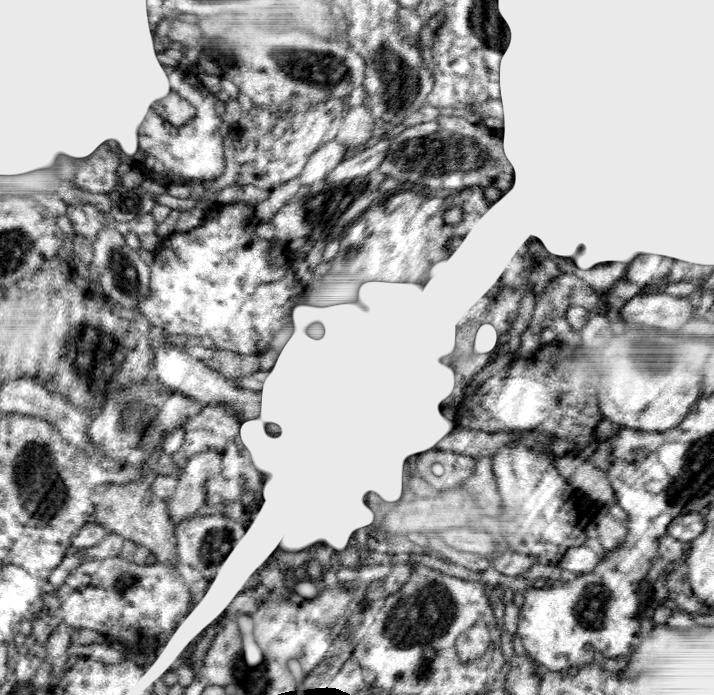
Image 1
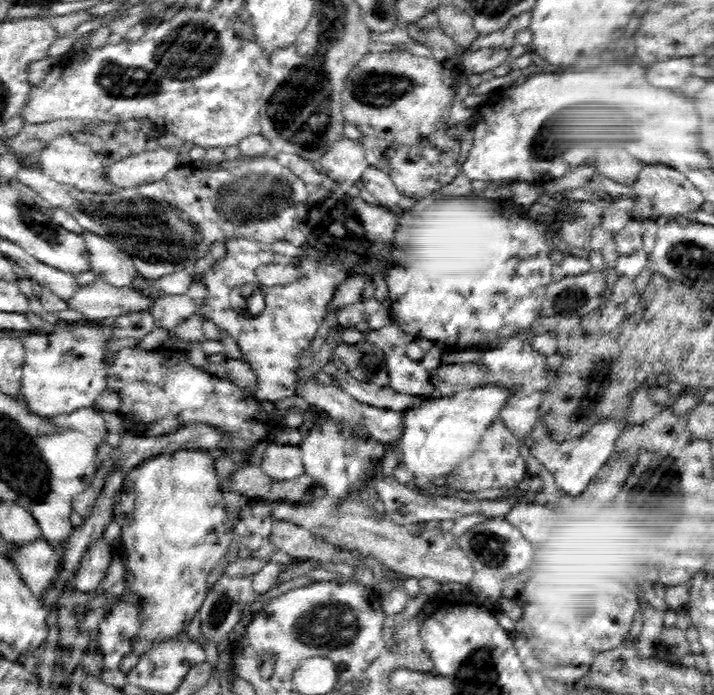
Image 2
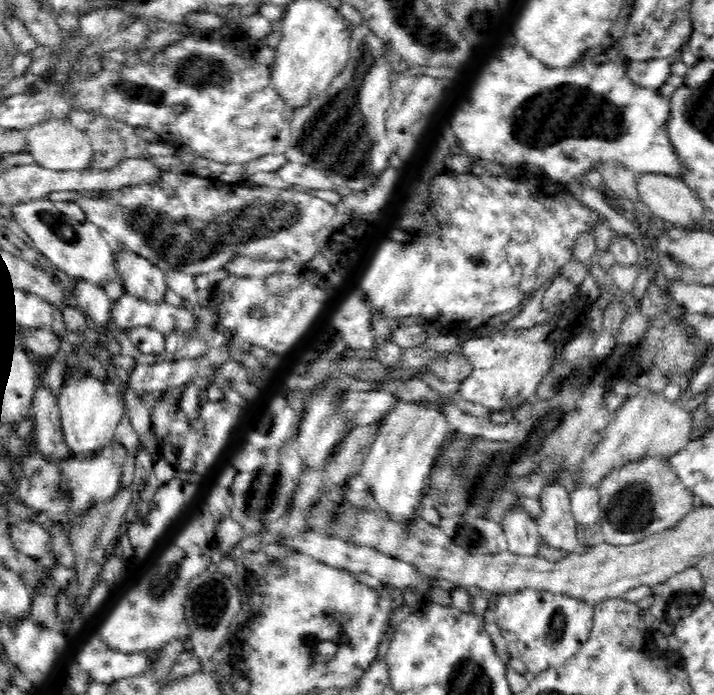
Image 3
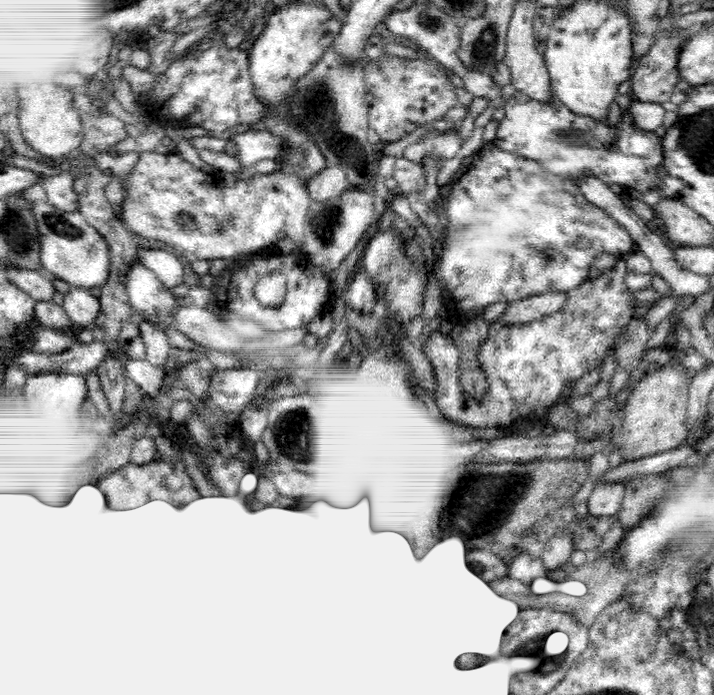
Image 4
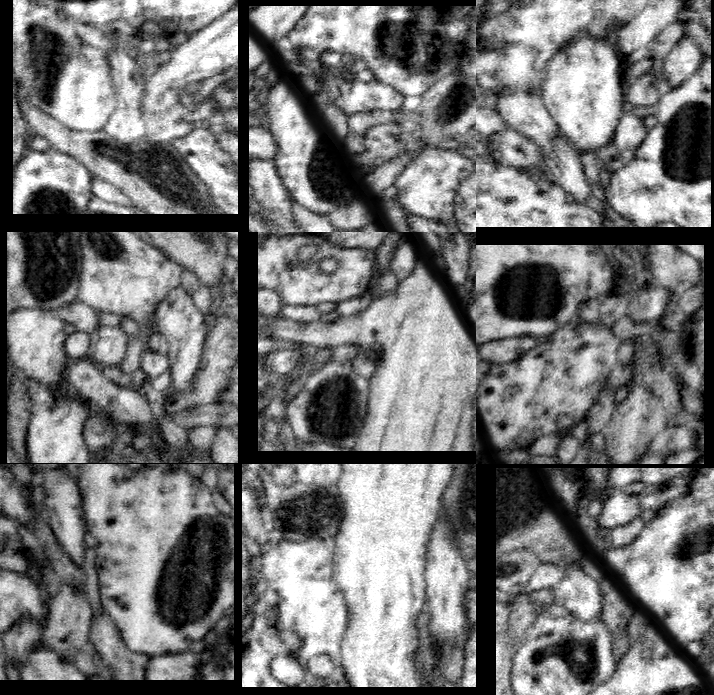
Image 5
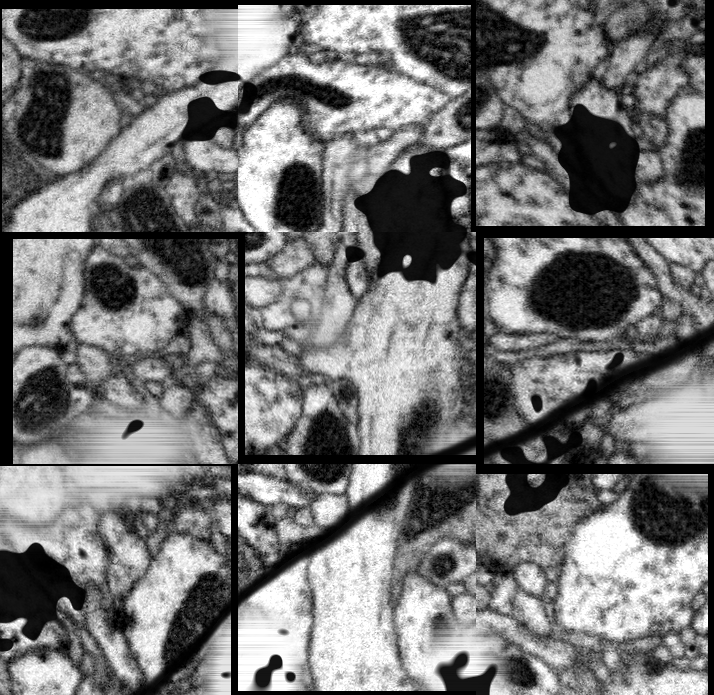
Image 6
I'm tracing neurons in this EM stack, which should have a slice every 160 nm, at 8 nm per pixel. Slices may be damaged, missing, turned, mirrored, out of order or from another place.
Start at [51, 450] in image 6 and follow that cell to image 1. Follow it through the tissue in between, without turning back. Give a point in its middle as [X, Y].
[651, 384]

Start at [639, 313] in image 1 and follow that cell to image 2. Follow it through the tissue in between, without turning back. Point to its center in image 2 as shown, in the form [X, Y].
[98, 301]

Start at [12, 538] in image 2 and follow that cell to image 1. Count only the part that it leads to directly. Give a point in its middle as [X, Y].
[685, 528]

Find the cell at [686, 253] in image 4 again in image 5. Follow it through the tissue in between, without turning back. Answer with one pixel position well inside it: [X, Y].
[644, 306]

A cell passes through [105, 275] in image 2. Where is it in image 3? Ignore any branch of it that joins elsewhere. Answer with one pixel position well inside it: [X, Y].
[142, 279]

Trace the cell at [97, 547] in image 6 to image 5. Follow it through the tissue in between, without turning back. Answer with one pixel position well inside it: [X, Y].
[25, 505]

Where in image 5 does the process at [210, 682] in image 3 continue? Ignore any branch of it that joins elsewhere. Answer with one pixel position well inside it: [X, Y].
[167, 674]

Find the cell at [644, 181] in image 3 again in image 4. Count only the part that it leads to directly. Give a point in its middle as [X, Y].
[687, 227]

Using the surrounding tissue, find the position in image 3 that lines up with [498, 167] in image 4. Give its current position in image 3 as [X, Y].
[485, 163]

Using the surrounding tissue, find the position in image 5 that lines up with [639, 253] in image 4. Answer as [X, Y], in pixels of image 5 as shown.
[615, 286]

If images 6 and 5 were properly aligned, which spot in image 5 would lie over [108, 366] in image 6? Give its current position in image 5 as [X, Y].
[111, 344]

